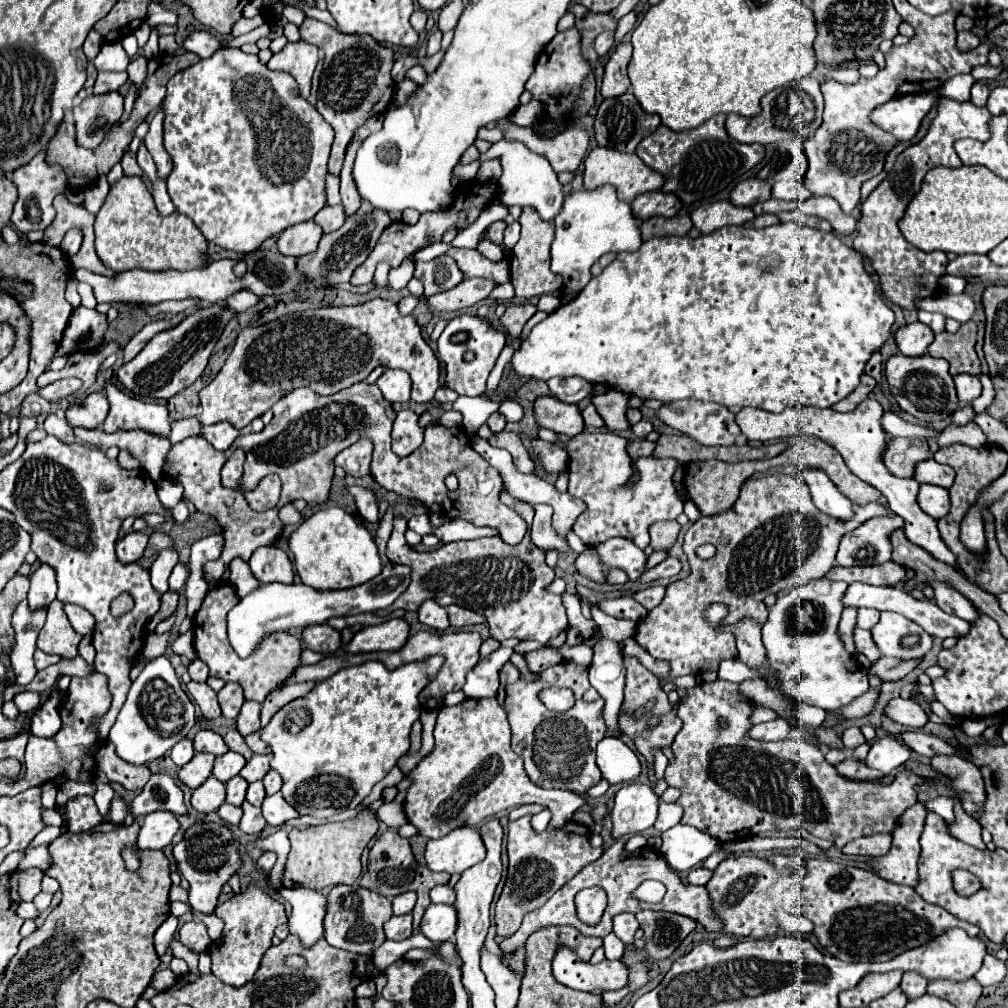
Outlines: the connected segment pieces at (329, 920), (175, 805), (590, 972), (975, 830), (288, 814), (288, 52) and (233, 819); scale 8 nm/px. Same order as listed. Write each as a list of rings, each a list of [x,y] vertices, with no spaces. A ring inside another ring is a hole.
[[[338,884],[328,892],[328,904],[326,904],[326,916],[324,916],[324,938],[330,946],[342,948],[354,954],[360,954],[366,958],[366,970],[370,978],[378,974],[374,964],[374,952],[384,942],[382,926],[392,916],[392,902],[386,896],[380,896],[366,888],[344,886]]]
[[[152,774],[142,792],[132,800],[134,816],[146,816],[156,810],[168,810],[178,816],[188,812],[182,800],[182,790],[168,774]]]
[[[560,948],[552,960],[556,982],[582,992],[622,990],[628,984],[628,970],[620,960],[602,960],[600,964],[584,964],[568,948]]]
[[[956,804],[954,808],[954,814],[956,814],[956,822],[950,826],[950,832],[952,836],[956,836],[958,840],[974,846],[974,848],[986,848],[986,844],[982,842],[982,826],[980,822],[976,822],[974,818],[970,818],[960,804]]]
[[[280,792],[264,798],[264,802],[262,802],[262,814],[264,814],[264,818],[266,818],[266,822],[270,826],[284,824],[284,822],[288,822],[288,820],[292,820],[292,818],[298,816],[298,812],[282,798]]]
[[[298,40],[298,42],[288,42],[278,54],[270,58],[266,66],[272,70],[282,70],[292,74],[298,82],[302,98],[308,98],[310,80],[318,62],[320,62],[320,48],[304,40]]]
[[[222,804],[218,808],[218,816],[226,822],[226,824],[238,824],[242,818],[242,808],[236,808],[232,804]]]

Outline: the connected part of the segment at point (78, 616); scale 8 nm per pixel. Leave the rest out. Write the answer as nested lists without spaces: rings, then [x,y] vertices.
[[[66,604],[66,606],[64,606],[64,612],[66,612],[72,628],[74,628],[78,634],[90,636],[90,634],[94,632],[94,618],[92,618],[92,614],[88,614],[84,608]]]

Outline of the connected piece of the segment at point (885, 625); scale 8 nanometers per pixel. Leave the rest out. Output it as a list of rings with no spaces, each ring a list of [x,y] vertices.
[[[882,612],[880,622],[872,628],[872,638],[882,656],[900,660],[924,658],[932,648],[932,636],[896,612]]]

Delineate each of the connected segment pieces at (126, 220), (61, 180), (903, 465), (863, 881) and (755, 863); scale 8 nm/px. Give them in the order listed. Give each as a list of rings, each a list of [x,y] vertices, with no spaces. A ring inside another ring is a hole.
[[[122,176],[108,192],[106,202],[102,204],[96,222],[94,222],[94,248],[96,254],[100,258],[100,262],[114,270],[114,272],[124,272],[124,270],[132,270],[132,268],[142,268],[142,270],[150,270],[150,272],[162,272],[162,270],[192,270],[192,268],[200,268],[202,266],[202,258],[206,254],[206,240],[200,234],[200,230],[190,222],[188,216],[174,212],[172,216],[160,216],[154,204],[152,194],[146,190],[146,184],[142,178],[138,176]]]
[[[40,152],[32,162],[28,162],[26,166],[20,166],[20,170],[12,174],[12,182],[18,188],[18,202],[10,218],[12,226],[20,234],[26,234],[30,230],[46,230],[56,218],[56,210],[52,208],[54,196],[66,190],[66,178],[64,174],[60,174],[60,166],[48,166],[44,162],[44,152]]]
[[[894,438],[884,452],[886,468],[900,478],[910,478],[914,466],[926,458],[930,458],[930,452],[924,438]]]
[[[806,858],[806,876],[794,886],[794,890],[802,896],[802,916],[808,918],[814,924],[814,936],[818,942],[836,958],[846,962],[886,962],[894,956],[912,950],[916,946],[922,946],[936,936],[952,930],[952,928],[964,928],[968,936],[978,936],[980,928],[974,924],[966,924],[952,914],[948,914],[944,908],[924,902],[910,886],[894,884],[878,874],[856,868],[856,866],[844,866],[840,862],[830,862],[822,858]]]
[[[732,854],[730,858],[722,860],[714,870],[712,878],[706,884],[712,910],[716,918],[724,922],[722,934],[736,936],[736,938],[770,938],[778,934],[778,924],[772,918],[774,904],[766,896],[766,886],[776,882],[776,872],[772,864],[764,858],[754,856],[738,856]]]

